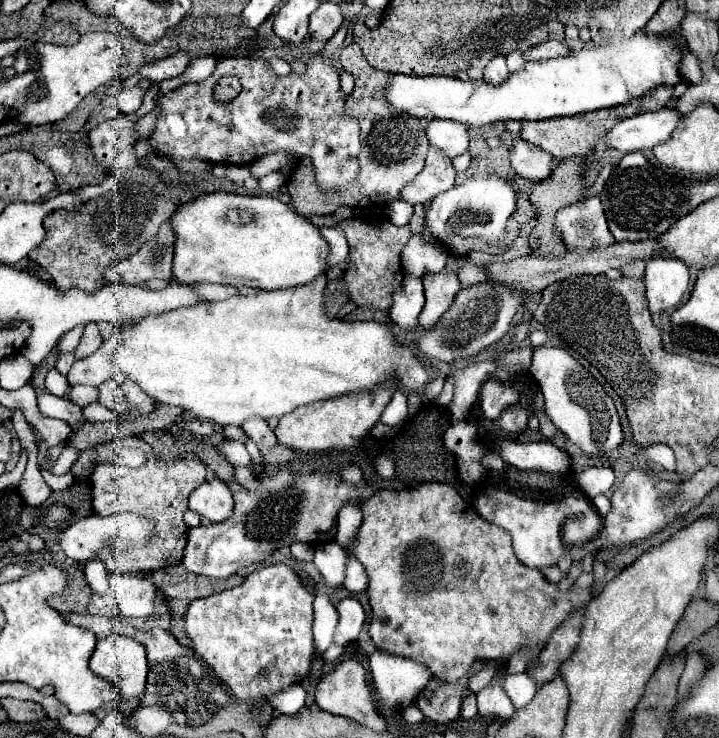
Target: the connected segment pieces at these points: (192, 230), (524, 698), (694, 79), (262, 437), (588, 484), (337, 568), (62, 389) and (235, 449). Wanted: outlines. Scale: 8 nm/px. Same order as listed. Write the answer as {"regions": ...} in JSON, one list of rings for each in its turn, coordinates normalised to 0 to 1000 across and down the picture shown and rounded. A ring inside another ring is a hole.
{"regions":[[[[295,260],[278,266],[261,276],[253,276],[239,293],[239,306],[245,314],[242,336],[242,377],[250,385],[270,382],[300,382],[309,385],[312,377],[334,377],[348,390],[359,393],[389,393],[406,388],[423,388],[448,374],[456,363],[453,352],[459,344],[456,328],[445,320],[445,312],[412,290],[401,276],[376,266],[331,266]]],[[[732,911],[729,913],[704,913],[701,935],[707,938],[712,954],[718,959],[726,959],[726,957],[732,957],[743,946],[745,924]]],[[[954,73],[951,81],[949,81],[949,106],[957,111],[957,114],[971,114],[976,111],[976,98],[974,98],[974,87],[971,87],[971,79],[965,73]]],[[[345,566],[337,575],[337,583],[356,599],[362,612],[373,612],[378,604],[384,604],[384,591],[373,580],[373,572],[367,566]]],[[[829,631],[829,637],[812,637],[804,642],[801,653],[818,675],[826,675],[832,669],[848,667],[854,656],[854,637],[848,631]]],[[[456,734],[439,743],[437,751],[437,764],[451,780],[453,791],[462,797],[478,794],[478,780],[481,780],[481,748],[473,743],[467,734]]],[[[67,499],[61,520],[64,520],[64,528],[75,537],[92,537],[92,531],[95,531],[95,515],[89,509],[83,509],[83,504],[78,499]]],[[[314,596],[303,604],[303,610],[312,615],[312,621],[320,626],[320,629],[331,629],[331,631],[345,631],[350,634],[350,621],[342,610],[342,604],[337,599],[323,599],[323,596]]]]}

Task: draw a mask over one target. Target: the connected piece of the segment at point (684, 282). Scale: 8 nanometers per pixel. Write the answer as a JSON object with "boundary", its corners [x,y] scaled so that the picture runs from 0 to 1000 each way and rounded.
{"boundary":[[[915,347],[898,355],[896,382],[904,423],[921,423],[946,412],[957,393],[957,363],[943,350]]]}

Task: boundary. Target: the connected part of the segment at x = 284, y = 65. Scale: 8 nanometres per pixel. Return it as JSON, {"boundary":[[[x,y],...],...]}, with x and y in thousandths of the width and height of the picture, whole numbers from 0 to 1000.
{"boundary":[[[378,79],[376,81],[376,95],[384,103],[401,103],[403,100],[403,87],[398,81],[392,81],[392,79]]]}

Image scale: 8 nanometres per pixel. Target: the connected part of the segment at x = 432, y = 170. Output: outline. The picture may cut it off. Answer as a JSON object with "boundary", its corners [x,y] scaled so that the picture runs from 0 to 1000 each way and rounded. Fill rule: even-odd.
{"boundary":[[[598,201],[590,230],[584,233],[584,238],[579,238],[573,249],[567,249],[556,260],[556,271],[570,274],[573,279],[590,276],[604,266],[609,266],[612,260],[629,255],[631,241],[634,230],[623,217],[623,211],[618,211],[618,206],[612,206],[609,201]]]}

